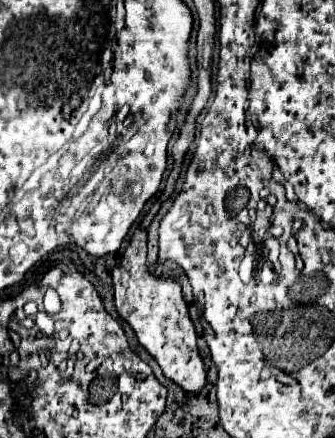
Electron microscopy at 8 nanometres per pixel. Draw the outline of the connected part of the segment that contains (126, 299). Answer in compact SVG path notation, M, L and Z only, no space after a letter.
M154 211L140 223L138 233L130 237L130 243L122 255L114 273L114 304L118 315L134 329L138 343L156 359L162 373L184 389L186 395L198 397L206 385L206 365L198 353L196 329L188 315L188 305L182 297L180 283L176 279L160 279L148 271L146 265L146 227Z

